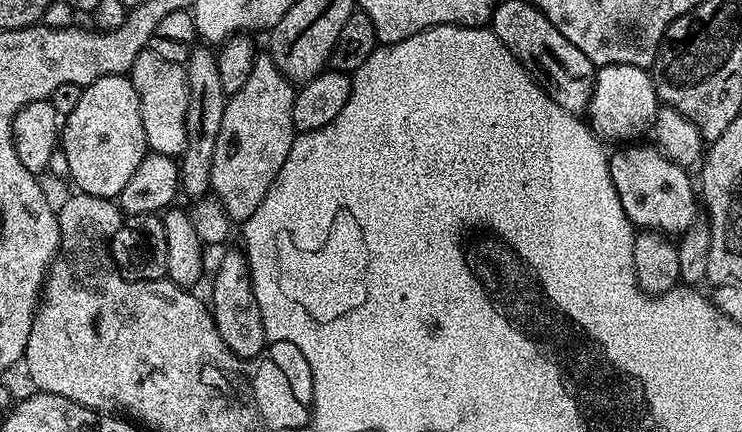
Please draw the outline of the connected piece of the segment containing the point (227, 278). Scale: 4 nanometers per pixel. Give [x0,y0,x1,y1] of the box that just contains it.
[210,251,266,360]

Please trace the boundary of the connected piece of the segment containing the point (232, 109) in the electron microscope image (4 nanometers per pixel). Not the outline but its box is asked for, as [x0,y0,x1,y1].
[208,54,298,222]

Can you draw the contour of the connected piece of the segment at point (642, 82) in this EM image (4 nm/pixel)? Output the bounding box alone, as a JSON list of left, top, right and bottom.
[590,64,656,142]

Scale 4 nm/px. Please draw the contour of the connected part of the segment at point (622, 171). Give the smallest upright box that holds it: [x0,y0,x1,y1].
[608,143,698,234]

